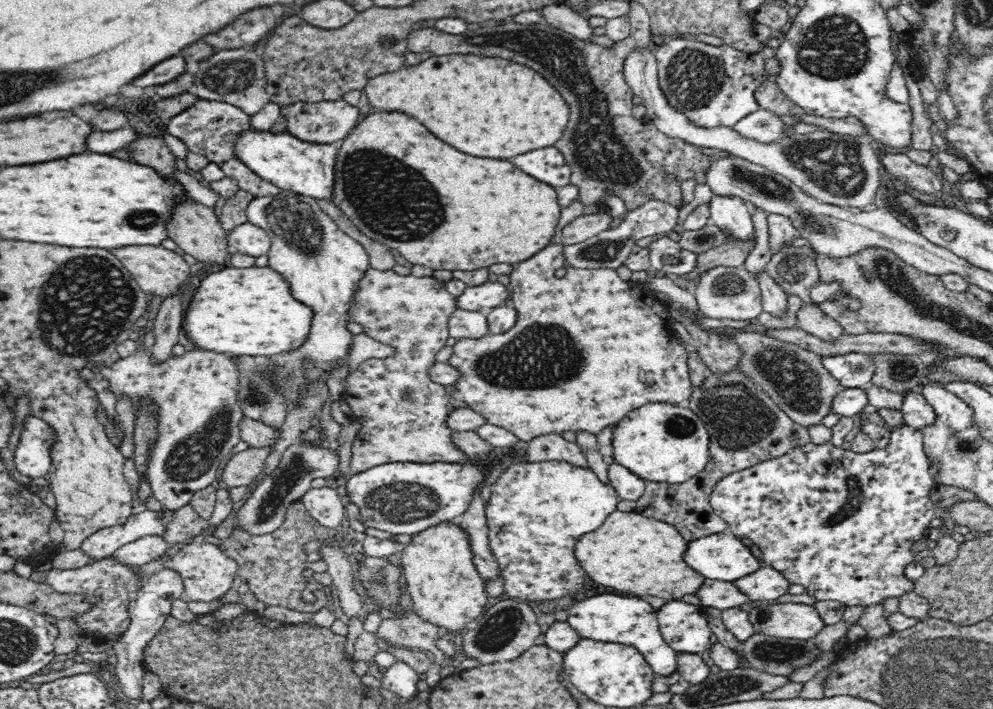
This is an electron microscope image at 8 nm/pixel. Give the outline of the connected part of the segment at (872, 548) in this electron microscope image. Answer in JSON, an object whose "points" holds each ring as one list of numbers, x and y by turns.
{"points":[[909,425,891,433,888,444,884,448,874,448,866,452,856,452,834,445,830,440,815,444,810,441,803,445,791,448,786,454,770,460,754,464,753,467,733,472,722,478,709,497,712,510,727,525,727,533,738,539,750,540,762,552,764,566,773,568,785,576,789,584,800,584,808,596,816,600,836,600,846,607,861,606,866,608,874,604,884,604,888,598,900,598,914,590,914,581,906,577,904,569,908,564,916,564,916,555,912,554,912,544,922,540,935,518,935,504,930,497,930,490,935,486,929,462,923,451,923,442,920,431]]}

